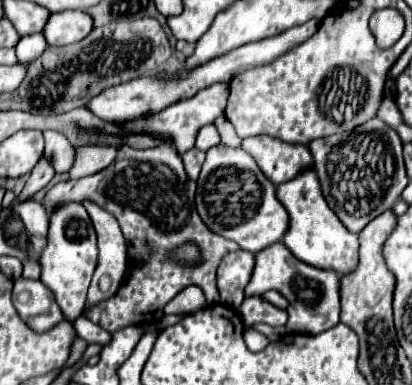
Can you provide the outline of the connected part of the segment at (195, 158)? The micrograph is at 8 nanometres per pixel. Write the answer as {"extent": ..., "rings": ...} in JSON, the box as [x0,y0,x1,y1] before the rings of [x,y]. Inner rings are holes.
{"extent":[183,148,205,180],"rings":[[[191,148],[189,152],[185,152],[183,158],[183,164],[185,164],[185,172],[191,180],[197,180],[199,172],[201,172],[201,166],[203,166],[203,160],[205,160],[205,152],[197,150],[197,148]]]}

